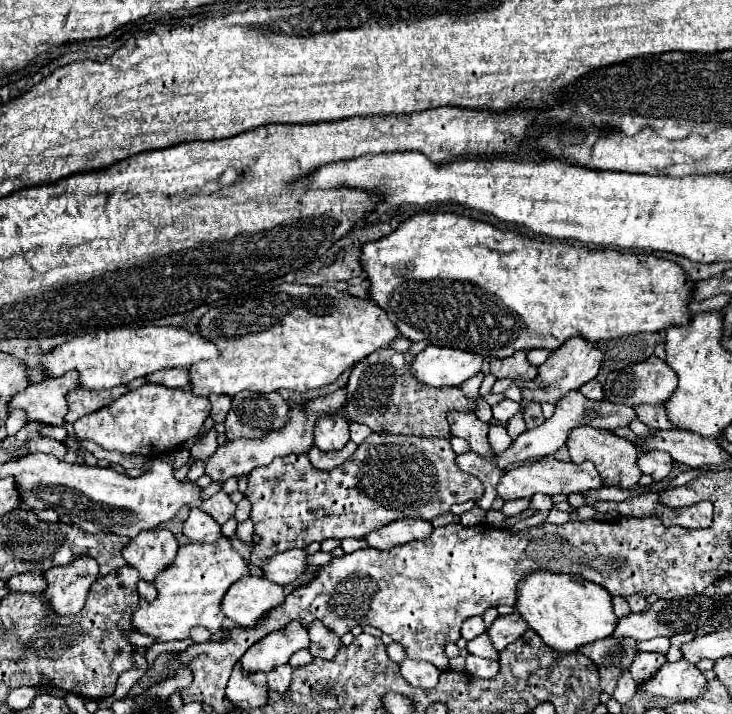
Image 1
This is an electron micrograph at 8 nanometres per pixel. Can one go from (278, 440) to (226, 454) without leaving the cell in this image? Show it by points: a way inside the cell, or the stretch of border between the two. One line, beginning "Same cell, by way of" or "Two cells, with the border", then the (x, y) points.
Same cell, by way of (252, 447)

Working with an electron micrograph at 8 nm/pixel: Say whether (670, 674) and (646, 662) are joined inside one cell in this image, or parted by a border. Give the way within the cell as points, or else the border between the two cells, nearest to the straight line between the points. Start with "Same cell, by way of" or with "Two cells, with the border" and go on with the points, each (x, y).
Two cells, with the border (638, 686), (643, 685), (649, 679), (653, 679), (657, 671), (660, 671), (661, 667), (667, 662)

